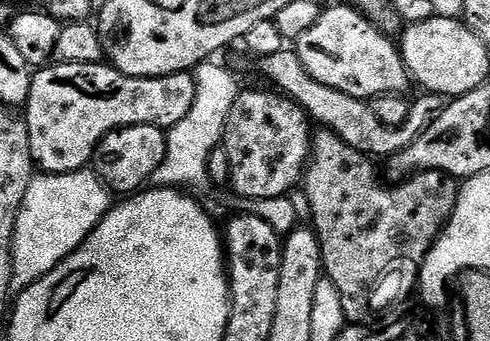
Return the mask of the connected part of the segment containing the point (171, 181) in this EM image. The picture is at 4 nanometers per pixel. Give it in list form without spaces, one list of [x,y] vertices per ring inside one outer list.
[[[204,63],[194,70],[193,76],[197,95],[189,115],[181,119],[169,130],[167,135],[167,154],[151,176],[150,184],[157,189],[179,189],[183,185],[208,184],[207,168],[211,162],[213,151],[223,143],[223,132],[227,126],[229,115],[233,111],[233,103],[239,98],[241,86],[235,77],[223,65]]]

